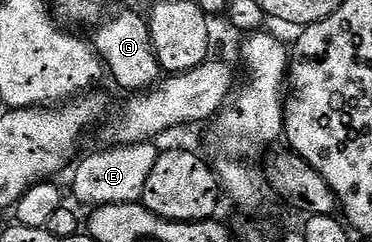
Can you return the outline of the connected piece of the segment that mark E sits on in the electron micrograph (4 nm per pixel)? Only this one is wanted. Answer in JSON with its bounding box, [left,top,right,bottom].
[71,141,159,208]

